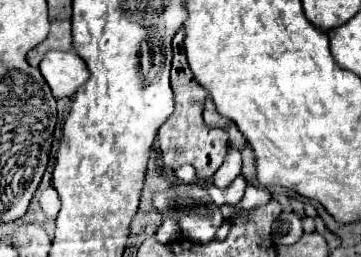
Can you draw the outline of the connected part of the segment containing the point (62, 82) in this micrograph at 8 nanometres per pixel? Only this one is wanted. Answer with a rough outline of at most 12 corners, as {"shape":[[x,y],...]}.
{"shape":[[49,51],[39,71],[57,99],[89,79],[75,51]]}

